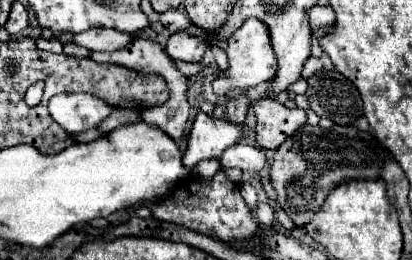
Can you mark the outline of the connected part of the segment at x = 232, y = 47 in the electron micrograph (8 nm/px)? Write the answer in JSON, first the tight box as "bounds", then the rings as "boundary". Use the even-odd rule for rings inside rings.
{"bounds":[212,19,277,97],"boundary":[[[247,19],[243,23],[243,27],[239,27],[229,39],[227,39],[229,47],[227,47],[227,57],[229,57],[229,71],[223,73],[221,77],[217,77],[213,81],[212,87],[215,95],[223,97],[229,89],[233,87],[241,87],[241,89],[249,89],[253,85],[265,83],[269,79],[273,79],[273,75],[277,73],[277,57],[275,51],[271,47],[271,39],[269,39],[269,29],[265,27],[265,23],[261,23],[259,19]]]}

